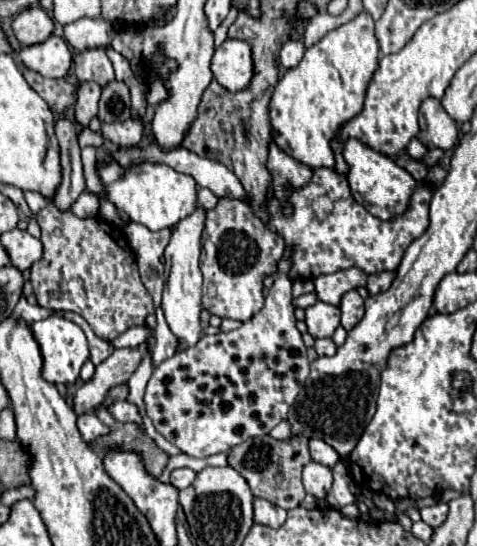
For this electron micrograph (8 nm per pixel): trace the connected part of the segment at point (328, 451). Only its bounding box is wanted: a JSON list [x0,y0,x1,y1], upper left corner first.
[309,437,339,467]

